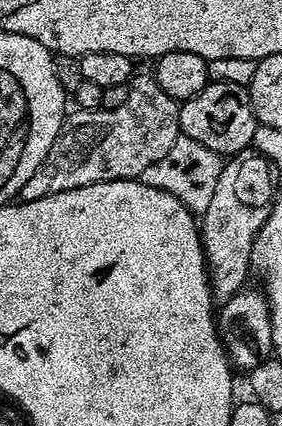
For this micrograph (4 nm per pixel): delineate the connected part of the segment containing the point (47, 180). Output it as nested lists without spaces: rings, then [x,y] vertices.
[[[135,75],[124,106],[105,110],[74,110],[67,115],[60,134],[48,150],[44,162],[24,182],[22,200],[35,200],[80,186],[99,184],[109,180],[132,180],[152,163],[160,161],[179,135],[179,101],[168,98],[155,82],[153,75]]]

